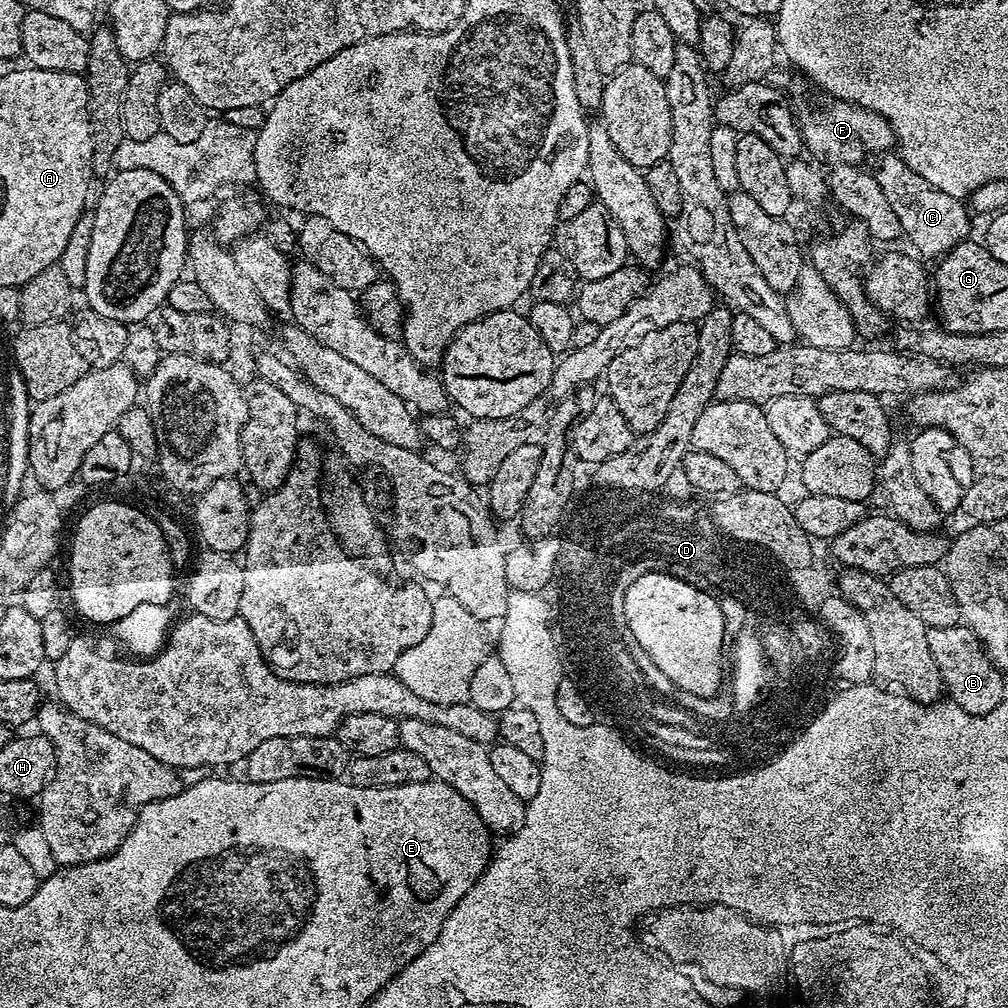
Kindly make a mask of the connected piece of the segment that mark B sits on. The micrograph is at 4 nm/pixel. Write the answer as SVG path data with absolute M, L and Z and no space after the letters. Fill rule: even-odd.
M963 623L941 628L929 628L926 634L926 646L930 648L938 668L940 682L947 699L957 704L966 714L981 716L990 714L994 706L1006 699L1001 669L994 667L984 653L980 639Z

